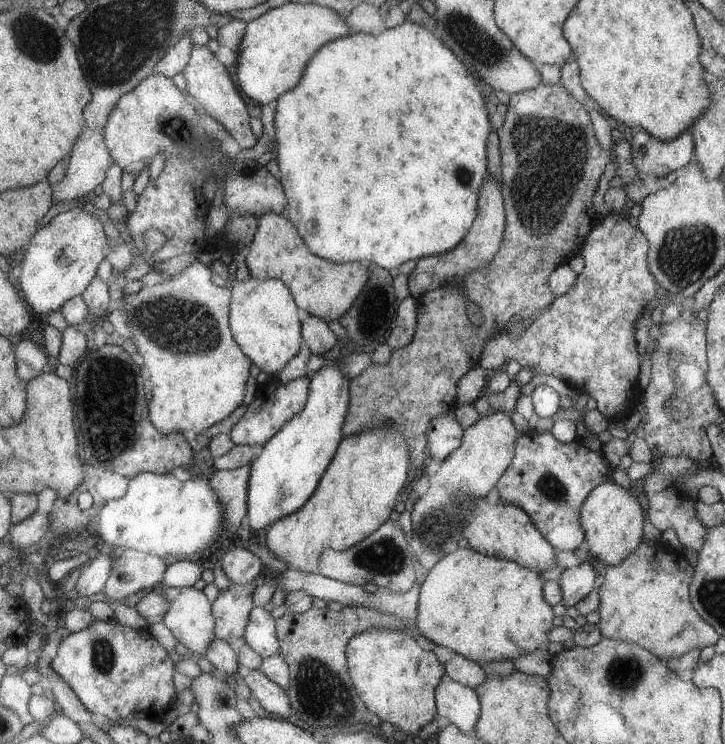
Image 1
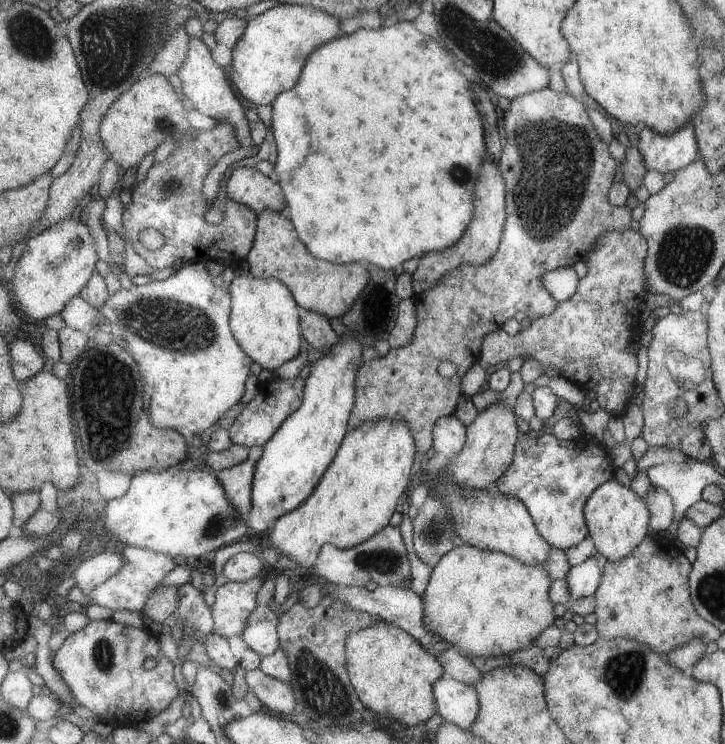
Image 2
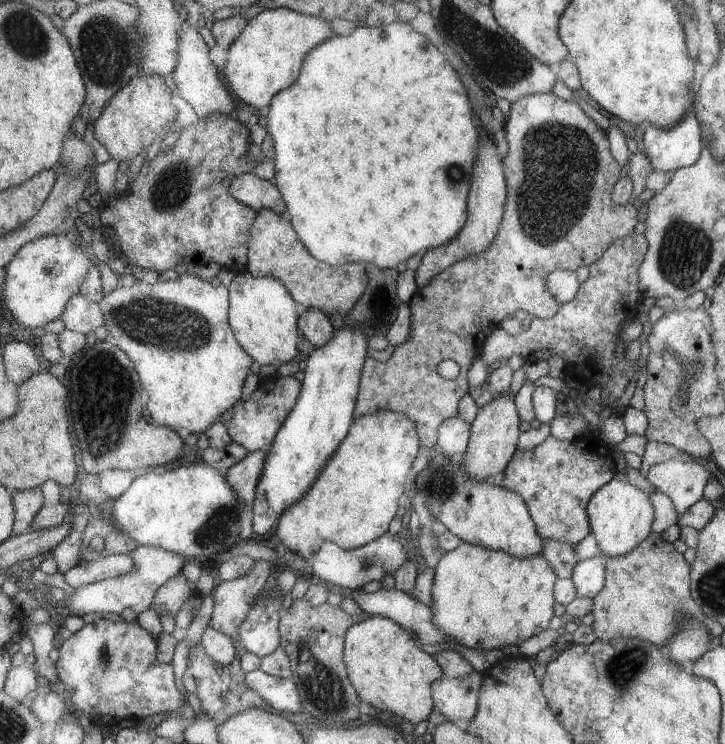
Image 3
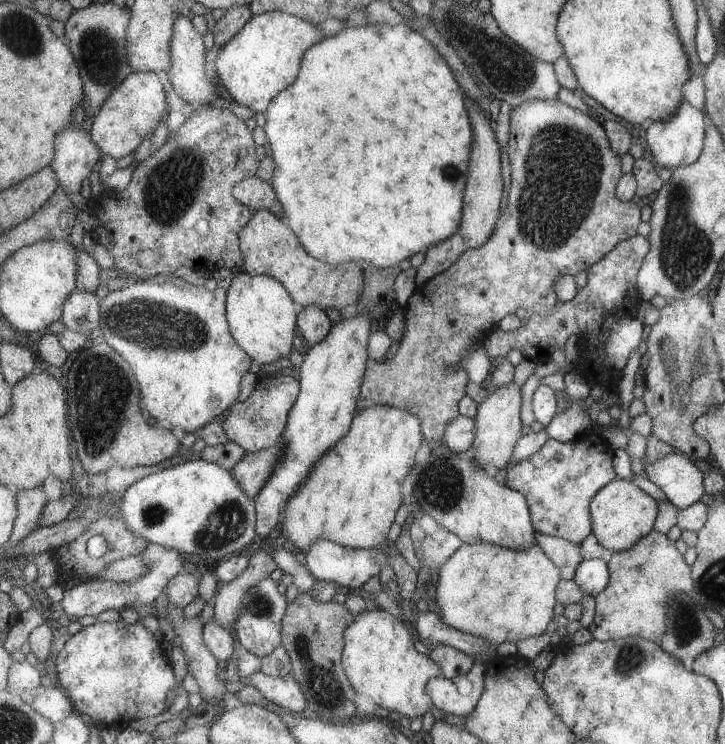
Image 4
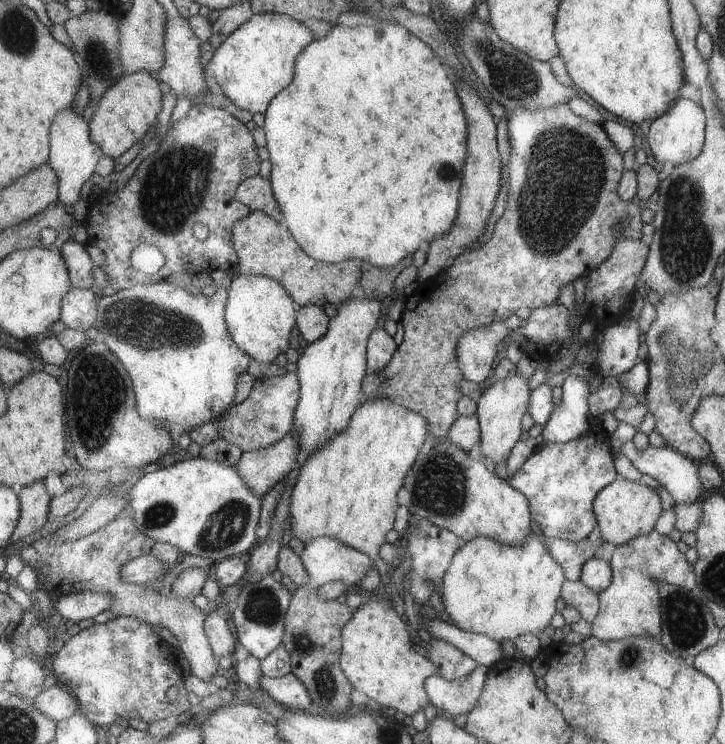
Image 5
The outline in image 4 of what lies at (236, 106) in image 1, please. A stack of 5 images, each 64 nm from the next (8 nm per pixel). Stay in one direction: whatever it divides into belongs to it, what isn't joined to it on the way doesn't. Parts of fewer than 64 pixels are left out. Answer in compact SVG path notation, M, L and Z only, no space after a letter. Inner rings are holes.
M178 16L173 22L171 28L171 42L169 42L169 70L167 70L167 78L171 83L172 90L179 98L189 103L193 109L209 106L211 108L211 100L219 98L219 93L214 84L209 84L203 72L203 64L205 64L205 48L203 48L203 40L201 36L195 32L195 28L191 26L191 22L187 17Z

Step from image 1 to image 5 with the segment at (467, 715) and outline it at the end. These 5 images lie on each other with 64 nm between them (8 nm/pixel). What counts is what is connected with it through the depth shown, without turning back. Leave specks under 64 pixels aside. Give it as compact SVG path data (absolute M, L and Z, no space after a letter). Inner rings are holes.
M476 667L465 678L447 681L432 675L425 681L425 692L429 703L439 708L446 716L469 713L479 697L486 670Z

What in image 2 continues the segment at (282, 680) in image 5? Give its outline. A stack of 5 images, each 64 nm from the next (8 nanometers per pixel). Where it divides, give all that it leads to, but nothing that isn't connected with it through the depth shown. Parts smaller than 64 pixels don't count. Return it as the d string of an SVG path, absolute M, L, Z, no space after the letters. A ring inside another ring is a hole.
M254 669L247 671L245 676L248 690L252 692L257 700L273 712L289 714L295 708L293 700L293 690L289 682L279 681L263 674L262 671Z

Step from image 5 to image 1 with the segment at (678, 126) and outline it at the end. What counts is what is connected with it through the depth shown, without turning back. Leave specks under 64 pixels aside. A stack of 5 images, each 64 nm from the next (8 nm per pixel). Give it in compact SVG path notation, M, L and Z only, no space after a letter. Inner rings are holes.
M642 130L630 142L633 163L641 176L665 177L679 166L687 166L694 156L694 140L691 132L685 130L675 139L663 141L655 139Z

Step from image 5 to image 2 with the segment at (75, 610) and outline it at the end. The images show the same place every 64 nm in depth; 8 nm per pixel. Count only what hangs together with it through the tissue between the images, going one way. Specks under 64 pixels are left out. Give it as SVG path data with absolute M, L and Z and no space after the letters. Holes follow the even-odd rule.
M125 547L122 558L124 566L121 566L119 572L107 578L101 585L96 585L89 593L83 593L86 595L86 605L81 606L97 605L111 610L111 613L117 610L141 612L151 592L159 587L163 578L177 566L173 562L173 556L140 547Z

